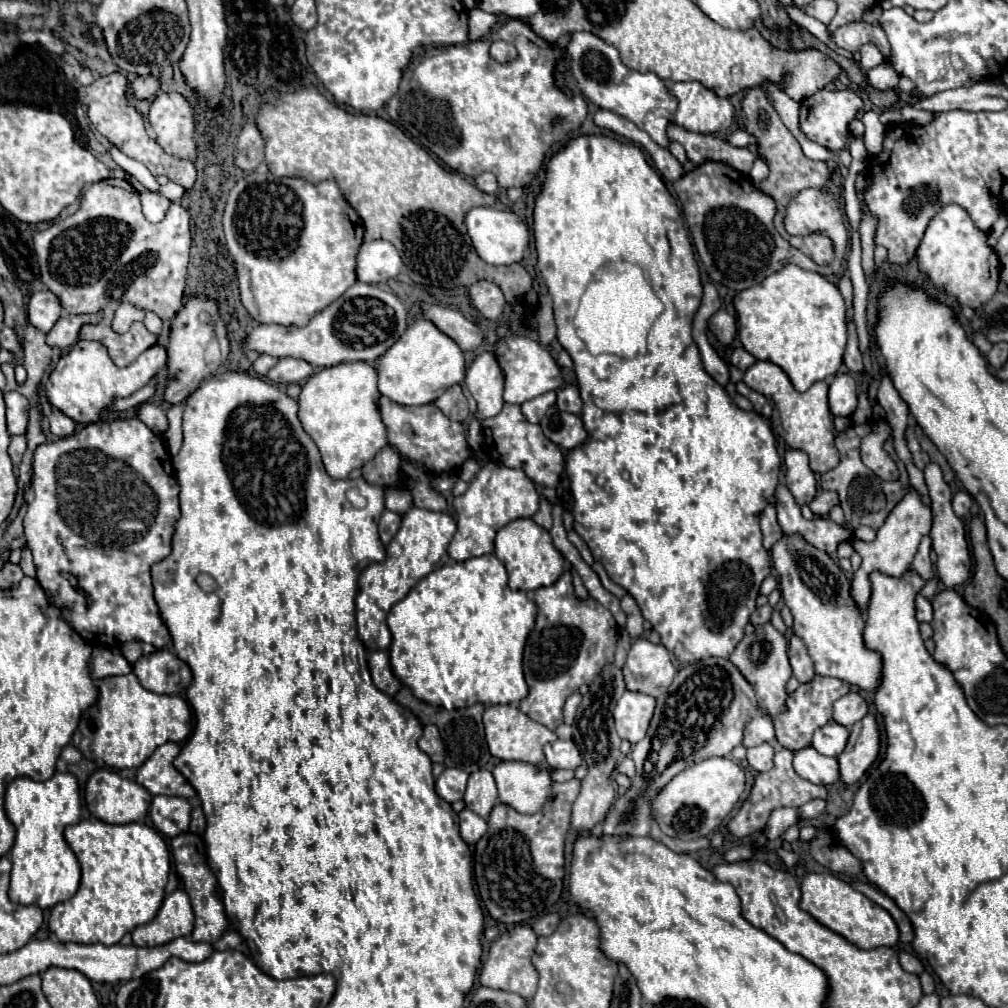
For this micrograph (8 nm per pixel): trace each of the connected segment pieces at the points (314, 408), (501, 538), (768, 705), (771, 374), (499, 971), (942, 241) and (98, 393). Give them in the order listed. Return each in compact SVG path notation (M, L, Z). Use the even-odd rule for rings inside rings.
M344 362L320 370L302 386L298 398L304 430L322 452L326 472L332 478L348 478L354 468L362 468L382 448L388 446L386 426L378 410L378 372L368 362Z
M518 518L510 524L506 524L496 534L496 558L506 566L508 570L508 586L512 590L536 590L542 586L552 586L564 568L562 554L554 548L552 538L548 530L538 526L532 518Z
M770 622L756 626L750 636L744 636L736 646L736 650L732 652L730 662L734 662L742 670L744 678L754 686L758 706L766 714L776 716L786 708L786 698L788 698L786 682L792 676L792 670L788 664L788 642L784 634L780 634Z
M756 362L744 372L744 384L754 392L766 396L774 403L770 423L774 434L781 437L790 448L802 450L810 458L812 472L824 474L838 466L840 452L834 446L834 416L828 408L828 384L816 382L806 392L798 392L780 366L772 362Z
M518 924L508 928L504 934L500 934L488 952L486 962L482 964L482 972L480 972L480 984L486 988L498 988L498 990L506 990L506 992L514 992L520 994L522 998L530 1000L536 992L538 986L538 972L532 964L532 954L536 948L536 934L528 924Z
M958 204L944 206L928 224L918 248L920 270L936 284L936 288L950 292L962 306L980 308L998 289L1000 260L988 244L988 234L978 230L968 212Z
M78 340L58 360L58 364L52 370L52 374L48 376L48 382L44 388L46 388L48 402L54 408L64 412L76 424L84 426L84 424L100 420L104 416L104 412L108 410L108 406L116 398L126 398L126 396L134 394L136 390L140 390L142 382L138 382L138 378L142 378L142 374L146 374L146 378L150 378L150 374L156 374L156 368L160 368L160 366L142 366L136 362L126 366L126 368L118 368L112 362L112 358L108 356L108 350L102 342ZM148 368L154 368L154 370L148 370Z

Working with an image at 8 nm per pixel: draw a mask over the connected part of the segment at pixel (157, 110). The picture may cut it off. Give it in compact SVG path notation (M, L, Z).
M162 92L156 96L150 110L150 128L156 134L156 142L178 158L194 160L194 114L184 96L176 92Z

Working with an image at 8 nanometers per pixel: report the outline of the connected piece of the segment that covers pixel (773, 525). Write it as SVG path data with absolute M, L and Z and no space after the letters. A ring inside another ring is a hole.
M770 502L762 514L760 514L760 528L762 528L762 544L766 550L770 550L770 546L774 542L778 542L778 538L782 538L782 528L778 526L778 520L776 520L776 508L774 508L774 502Z

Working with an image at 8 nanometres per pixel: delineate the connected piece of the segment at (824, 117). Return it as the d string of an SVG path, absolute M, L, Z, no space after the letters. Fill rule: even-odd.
M820 90L818 94L806 98L800 104L800 128L810 140L826 146L832 152L838 152L842 148L846 148L848 138L850 138L848 124L856 118L856 114L860 110L862 110L862 100L856 92L852 92L852 90Z

